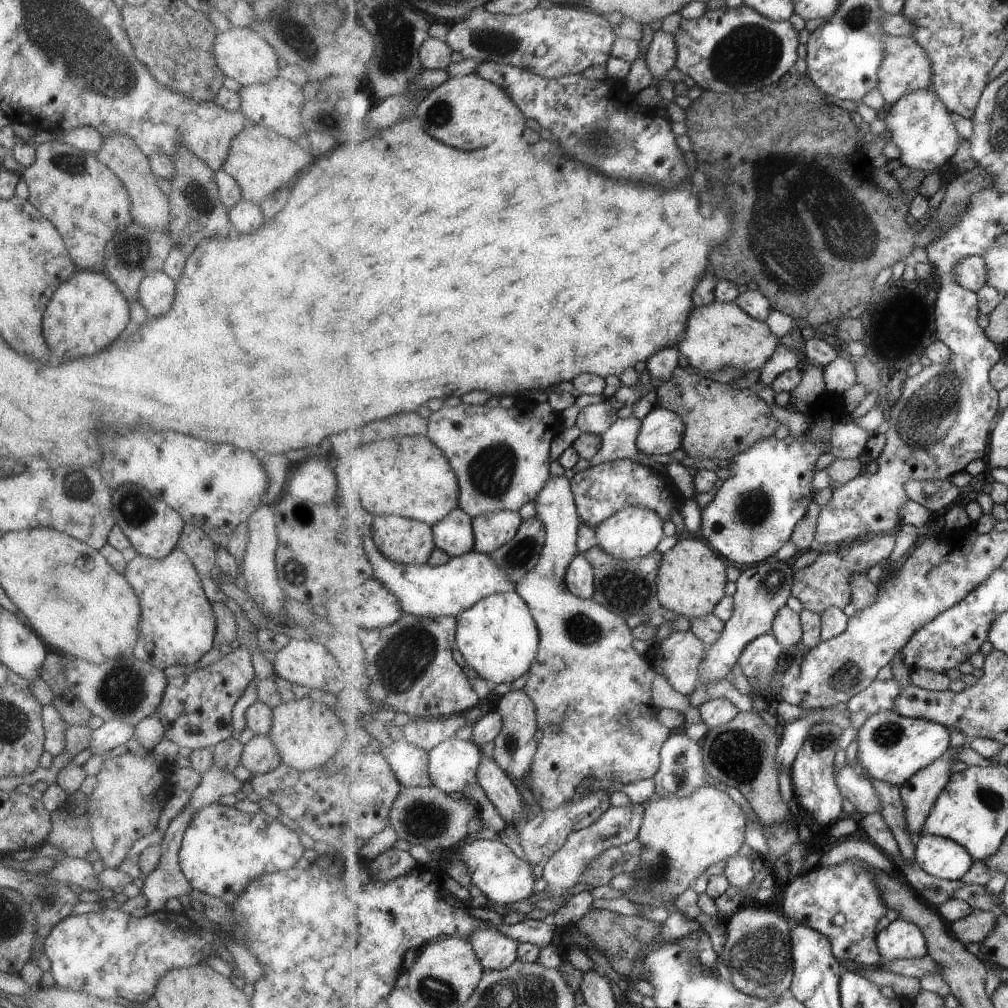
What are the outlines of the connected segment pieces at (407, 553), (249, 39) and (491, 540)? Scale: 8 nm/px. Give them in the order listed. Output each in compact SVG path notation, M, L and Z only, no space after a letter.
M377 515L370 525L379 550L393 562L427 563L438 548L434 527L429 523L399 515Z
M232 27L231 30L217 32L212 42L212 53L216 60L216 65L222 70L226 77L233 78L240 86L263 84L278 76L276 52L249 27Z
M496 510L478 514L474 518L476 536L474 550L491 555L515 538L522 524L518 511Z

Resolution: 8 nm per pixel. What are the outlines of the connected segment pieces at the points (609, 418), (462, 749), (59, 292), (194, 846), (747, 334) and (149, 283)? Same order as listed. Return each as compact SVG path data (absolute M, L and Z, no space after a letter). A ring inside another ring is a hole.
M607 398L602 403L583 407L577 416L577 426L582 433L602 436L617 419L617 409Z
M448 738L428 753L430 775L434 785L440 789L459 796L469 784L478 782L478 770L484 754L471 738Z
M75 270L71 278L59 283L51 295L42 316L43 338L63 360L91 356L107 348L117 336L122 336L130 322L130 310L125 297L104 272Z
M216 803L198 808L183 831L178 850L178 865L185 875L191 889L214 896L224 901L227 906L237 901L245 887L259 875L290 869L301 858L303 847L297 833L291 831L291 825L284 819L267 816L263 811L246 813L233 806Z
M716 300L706 307L694 309L678 348L690 360L694 371L703 375L715 375L729 369L737 373L757 369L761 372L779 345L779 337L767 321L751 317L736 302L722 303Z
M149 271L138 286L138 303L149 317L164 315L172 305L175 283L161 271Z

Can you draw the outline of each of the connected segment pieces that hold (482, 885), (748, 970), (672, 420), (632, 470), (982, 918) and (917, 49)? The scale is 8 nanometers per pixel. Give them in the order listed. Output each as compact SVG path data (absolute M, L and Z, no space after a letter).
M478 839L464 845L460 850L461 858L466 864L466 868L471 871L472 882L488 898L489 901L497 904L515 904L521 900L527 900L535 891L535 876L533 876L533 866L529 861L515 856L511 848L503 842Z
M766 907L739 908L726 921L726 943L719 960L729 968L735 986L752 997L781 997L791 988L794 979L792 958L792 920Z
M655 406L642 420L637 446L645 454L668 454L682 448L685 421L675 411Z
M617 459L615 462L590 466L570 481L579 516L583 523L593 529L627 505L650 508L660 513L664 521L670 520L673 512L678 512L687 500L677 491L676 484L669 475L658 473L651 466L631 459Z
M974 909L969 916L949 923L949 928L951 933L965 944L982 942L997 925L998 914L997 911Z
M890 35L886 52L886 60L882 62L878 72L878 90L886 102L893 106L906 94L933 86L933 62L920 42L915 42L913 37L907 35L898 37Z

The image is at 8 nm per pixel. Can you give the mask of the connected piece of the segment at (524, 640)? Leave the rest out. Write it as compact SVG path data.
M518 592L482 598L456 618L457 648L479 676L501 684L515 682L528 674L539 654L540 630L534 611Z

